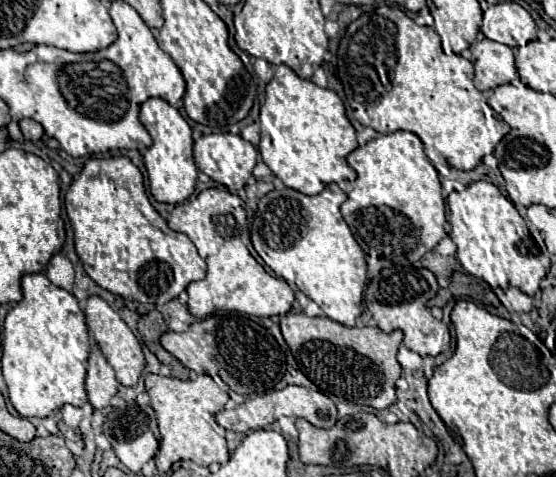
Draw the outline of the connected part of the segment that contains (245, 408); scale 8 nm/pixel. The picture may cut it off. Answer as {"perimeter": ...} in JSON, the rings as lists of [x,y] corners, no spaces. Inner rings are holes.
{"perimeter":[[[286,386],[284,390],[274,390],[274,392],[250,394],[248,396],[242,396],[231,391],[228,394],[230,398],[225,408],[234,410],[222,410],[222,412],[218,412],[216,414],[216,422],[222,428],[234,430],[234,432],[256,430],[258,426],[264,428],[264,426],[276,422],[280,416],[294,416],[294,418],[302,416],[312,426],[318,426],[318,428],[332,428],[336,424],[336,420],[338,420],[336,406],[334,406],[334,402],[328,396],[324,396],[322,392],[316,392],[316,390],[302,388],[302,386]]]}

